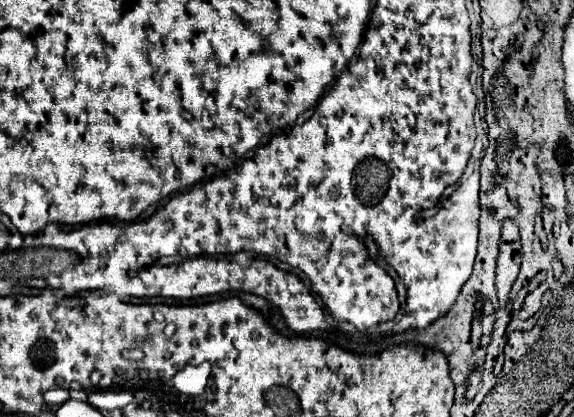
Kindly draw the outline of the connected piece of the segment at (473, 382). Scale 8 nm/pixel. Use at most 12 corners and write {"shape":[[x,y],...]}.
{"shape":[[472,368],[468,376],[468,398],[476,396],[480,386],[480,376],[478,368]]}

